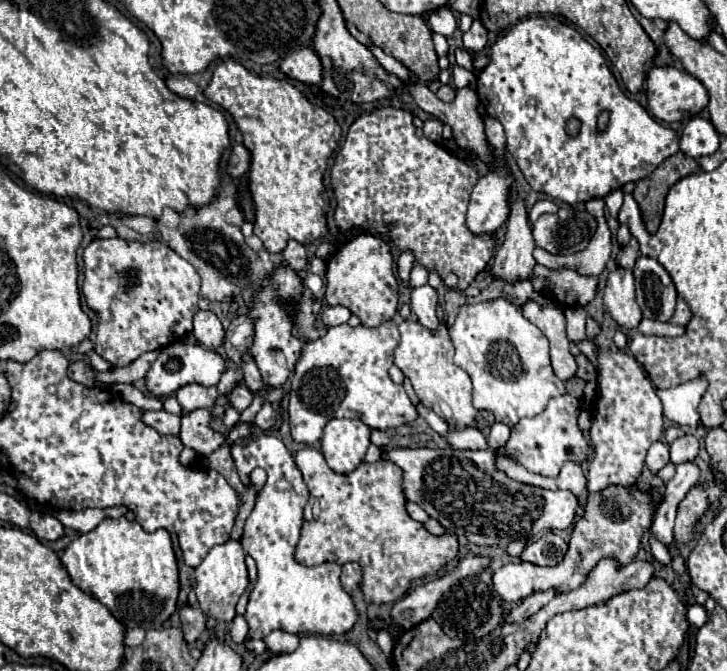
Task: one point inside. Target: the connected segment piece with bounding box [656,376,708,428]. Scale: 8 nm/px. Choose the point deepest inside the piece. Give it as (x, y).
(680, 404)

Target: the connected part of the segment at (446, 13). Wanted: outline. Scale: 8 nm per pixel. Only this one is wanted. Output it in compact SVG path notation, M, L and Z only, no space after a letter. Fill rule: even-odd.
M442 6L442 8L434 10L430 14L430 18L428 18L428 24L430 24L430 28L434 32L438 32L438 34L442 34L446 38L452 36L454 30L456 30L456 20L454 20L454 14L450 12L448 6Z

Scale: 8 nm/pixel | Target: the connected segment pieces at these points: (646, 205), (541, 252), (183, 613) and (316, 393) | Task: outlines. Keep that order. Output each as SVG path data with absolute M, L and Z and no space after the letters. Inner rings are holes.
M682 152L666 158L650 176L642 178L632 196L638 202L642 210L642 218L646 224L646 230L652 234L658 230L664 210L664 198L672 184L676 184L680 178L696 174L700 170L698 162L694 158L686 158Z
M594 198L586 202L586 210L596 218L598 222L598 230L592 236L590 244L576 252L576 254L568 254L568 256L560 256L560 254L550 254L544 248L536 248L534 250L534 258L540 266L546 266L548 270L560 270L560 268L570 268L576 270L584 276L598 276L604 268L606 262L610 260L610 250L612 250L612 242L610 242L610 228L606 224L606 216L604 216L604 200L602 198Z
M184 606L180 610L180 622L182 622L182 630L184 630L184 640L188 644L196 642L200 638L200 634L206 630L206 616L200 608Z
M392 320L376 328L352 328L348 324L332 326L318 340L306 342L290 388L290 426L298 426L292 438L302 444L316 444L322 438L326 422L332 418L358 418L368 428L378 430L414 422L418 418L416 406L410 402L404 388L394 384L388 376L398 342L398 326Z

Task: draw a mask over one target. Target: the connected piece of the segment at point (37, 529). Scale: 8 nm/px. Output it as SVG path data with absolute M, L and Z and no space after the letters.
M32 512L30 528L38 538L44 538L44 540L58 540L60 536L64 536L64 526L52 514Z

